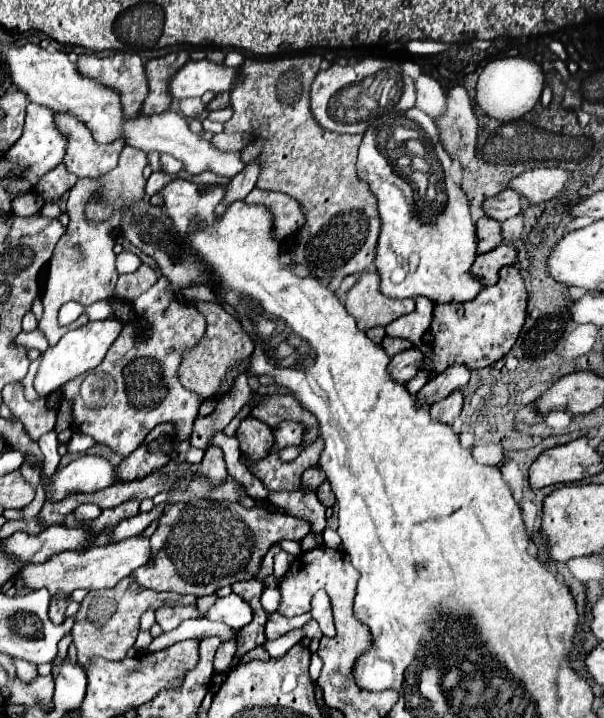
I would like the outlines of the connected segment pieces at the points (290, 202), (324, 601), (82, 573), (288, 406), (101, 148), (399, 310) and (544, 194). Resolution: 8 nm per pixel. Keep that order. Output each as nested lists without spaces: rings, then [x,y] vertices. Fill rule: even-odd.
[[[254,188],[244,200],[246,204],[262,204],[272,212],[274,236],[278,242],[290,236],[292,232],[296,232],[304,224],[304,214],[300,204],[286,194]]]
[[[318,590],[312,598],[312,610],[310,610],[312,618],[320,624],[320,630],[324,636],[334,636],[334,618],[332,618],[332,604],[330,598],[324,590]]]
[[[134,536],[128,540],[120,540],[106,546],[94,546],[88,552],[62,552],[48,558],[44,564],[26,564],[18,576],[26,582],[28,588],[48,588],[50,594],[72,594],[76,588],[86,590],[100,590],[100,588],[114,588],[122,578],[130,576],[136,568],[144,566],[150,558],[150,544],[144,536]]]
[[[268,394],[268,396],[262,396],[260,406],[256,406],[250,416],[262,420],[270,428],[274,428],[276,424],[280,424],[284,420],[296,420],[296,422],[302,422],[306,426],[306,430],[308,430],[306,438],[310,438],[310,442],[318,436],[316,418],[310,412],[304,412],[300,408],[300,402],[294,396],[290,396],[290,394]]]
[[[56,114],[56,122],[58,128],[68,136],[68,152],[64,158],[68,172],[76,174],[78,178],[98,178],[118,164],[124,142],[96,144],[90,130],[68,114]]]
[[[362,272],[352,290],[344,298],[346,310],[356,318],[360,330],[374,326],[388,326],[396,318],[414,310],[414,300],[394,300],[378,290],[378,274]]]
[[[534,168],[522,172],[512,182],[508,182],[508,188],[516,190],[530,204],[540,204],[558,196],[566,186],[568,178],[570,172],[562,168]]]

